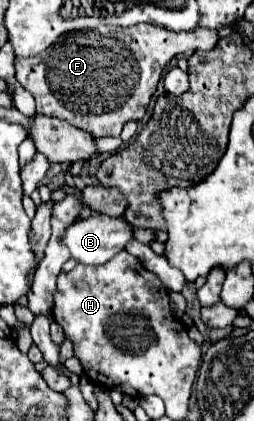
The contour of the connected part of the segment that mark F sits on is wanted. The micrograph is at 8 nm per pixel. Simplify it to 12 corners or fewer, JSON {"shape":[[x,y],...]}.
{"shape":[[62,34],[16,58],[38,114],[96,138],[144,118],[174,56],[218,34]]}

